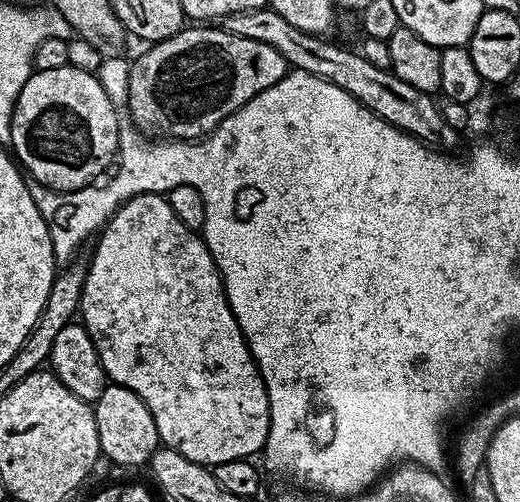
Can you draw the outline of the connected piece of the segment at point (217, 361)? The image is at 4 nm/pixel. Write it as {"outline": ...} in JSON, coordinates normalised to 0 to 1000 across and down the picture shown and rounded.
{"outline":[[[281,382],[262,386],[246,402],[235,402],[231,414],[217,424],[217,432],[202,444],[185,482],[187,500],[179,506],[179,524],[173,520],[163,540],[163,578],[156,586],[152,633],[190,701],[190,717],[202,735],[204,755],[219,769],[235,769],[260,781],[260,789],[267,789],[267,797],[275,797],[275,805],[283,805],[283,813],[298,837],[304,875],[323,894],[360,908],[360,916],[381,920],[385,928],[408,932],[437,916],[485,914],[487,904],[500,906],[510,894],[510,878],[517,859],[513,781],[498,733],[479,699],[475,677],[444,622],[440,600],[433,588],[433,566],[425,560],[425,546],[410,522],[406,502],[394,490],[392,472],[377,458],[363,458],[360,446],[352,446],[352,438],[344,438],[344,430],[337,430],[337,422],[329,422],[323,392]]]}

